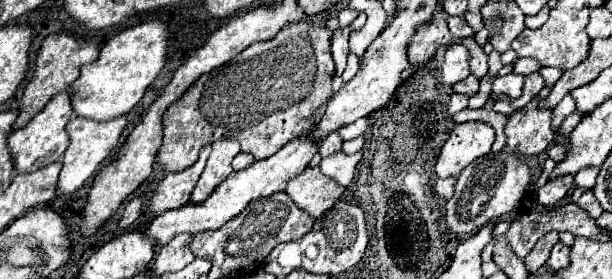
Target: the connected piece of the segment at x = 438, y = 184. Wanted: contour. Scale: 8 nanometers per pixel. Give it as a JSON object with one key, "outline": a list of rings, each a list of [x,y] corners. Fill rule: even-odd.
{"outline":[[[449,177],[449,179],[437,179],[435,181],[435,191],[443,197],[443,199],[449,199],[449,197],[453,197],[453,193],[455,193],[455,177]]]}

